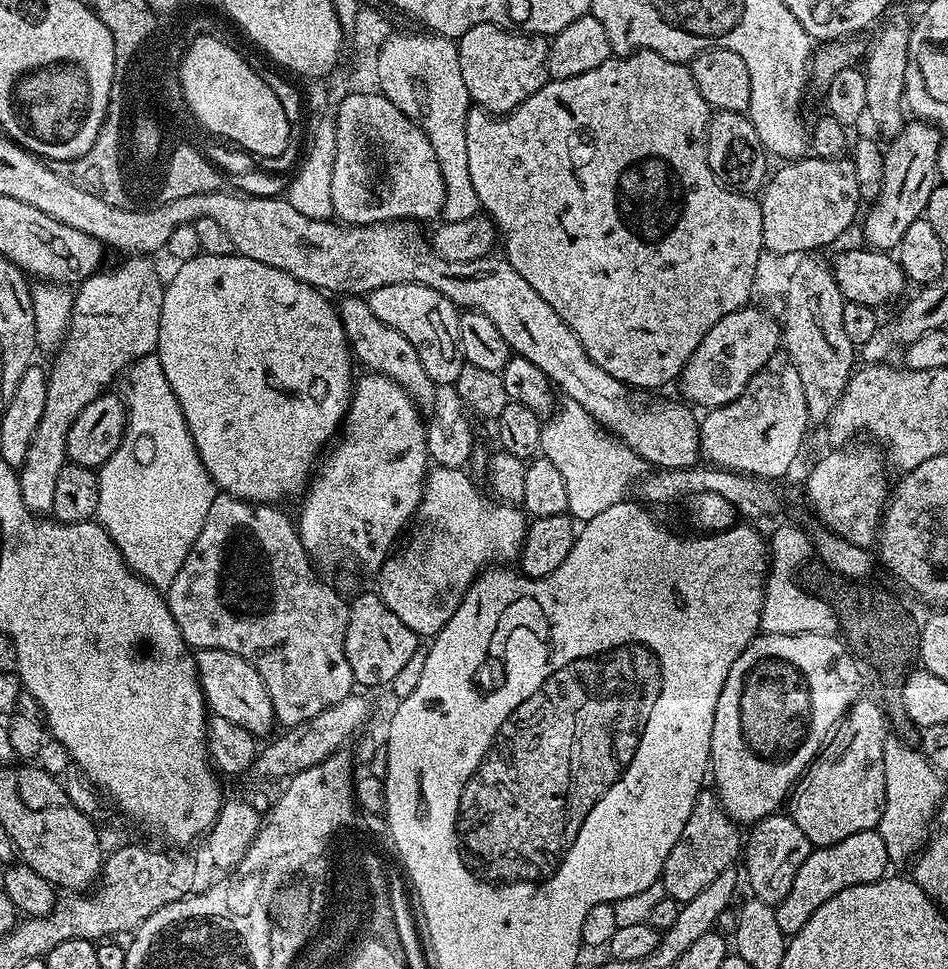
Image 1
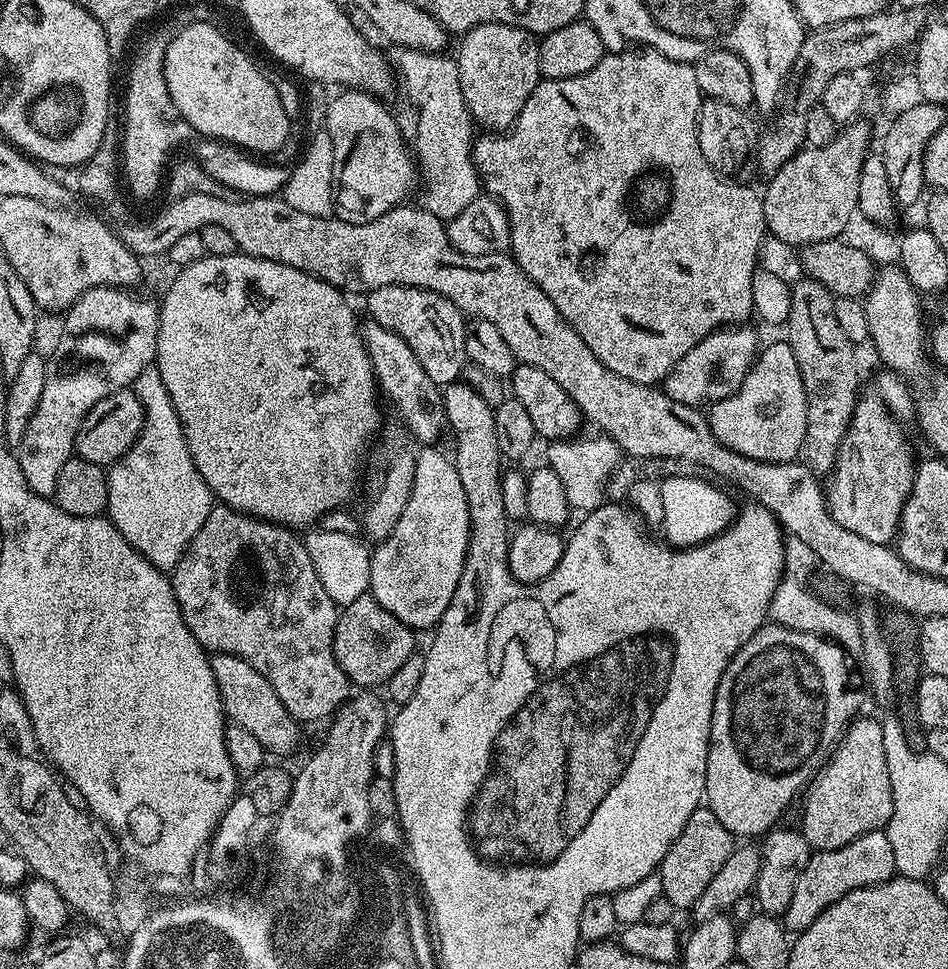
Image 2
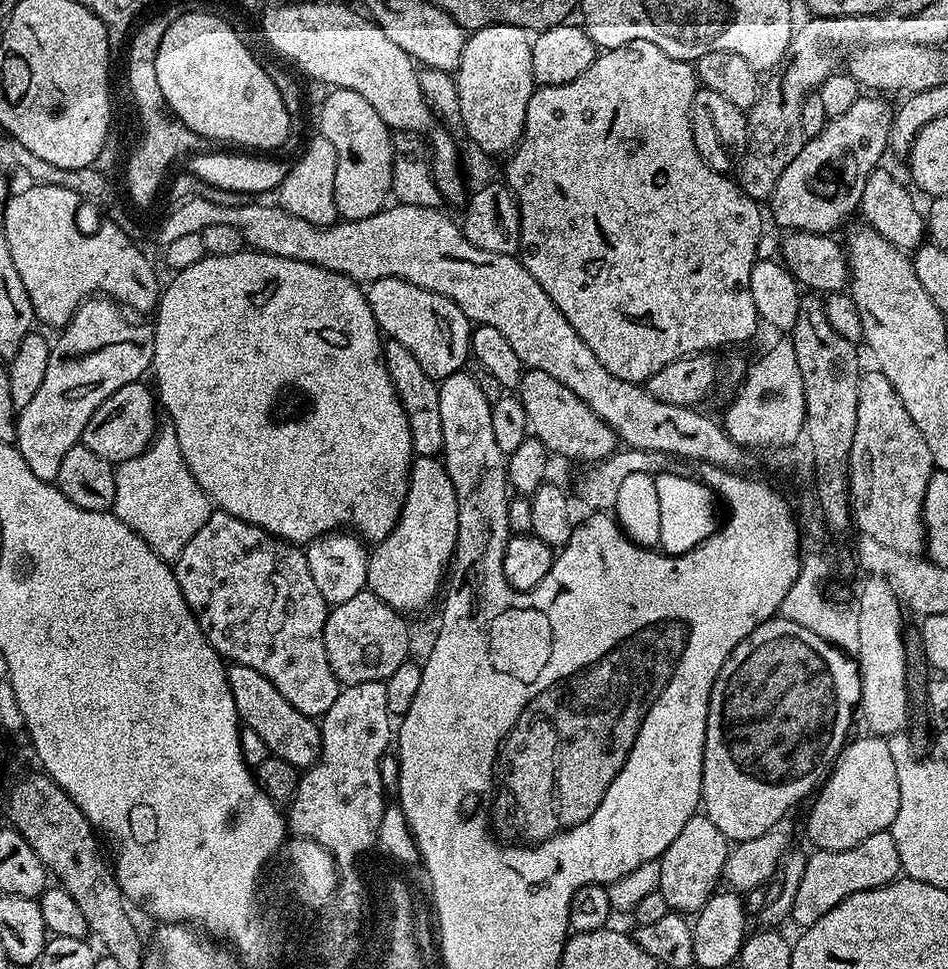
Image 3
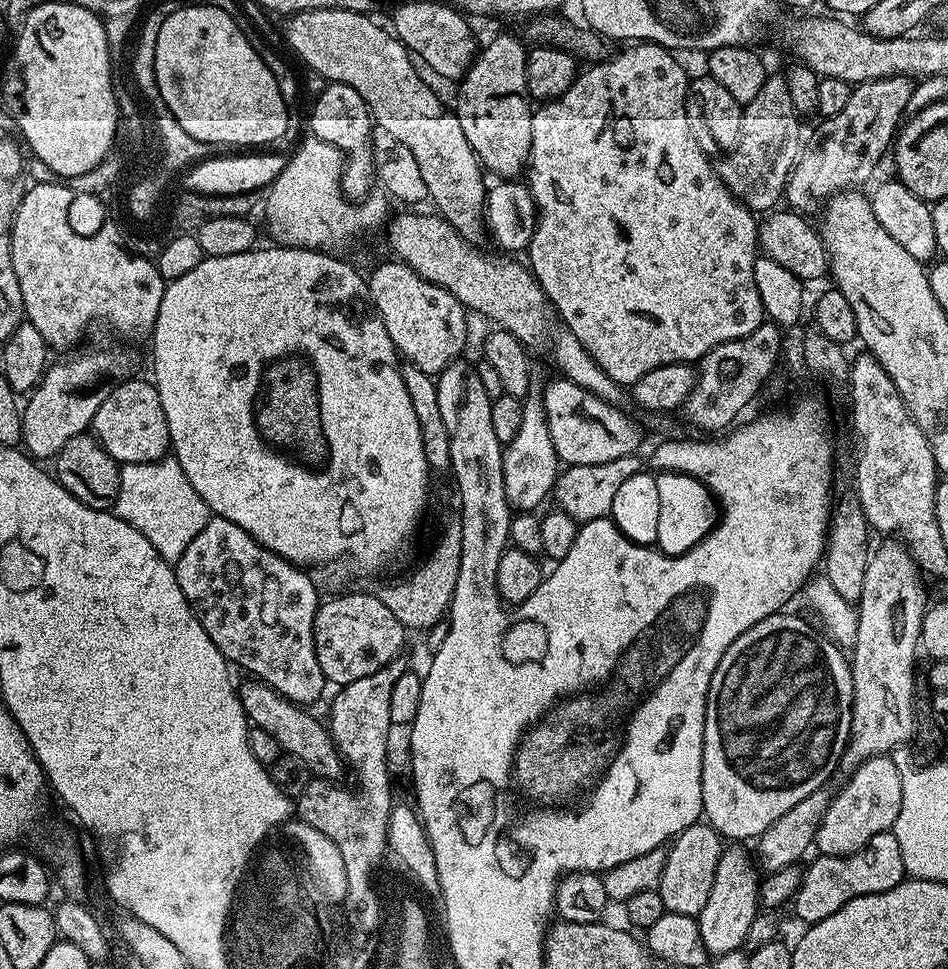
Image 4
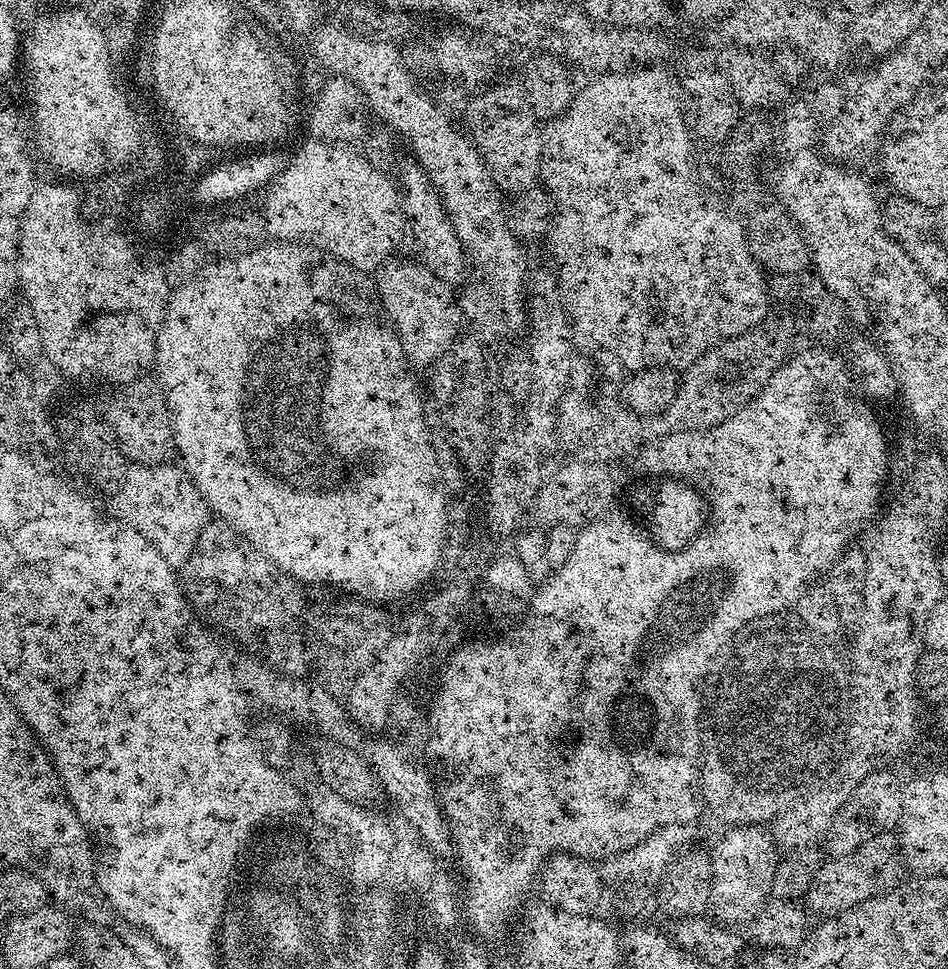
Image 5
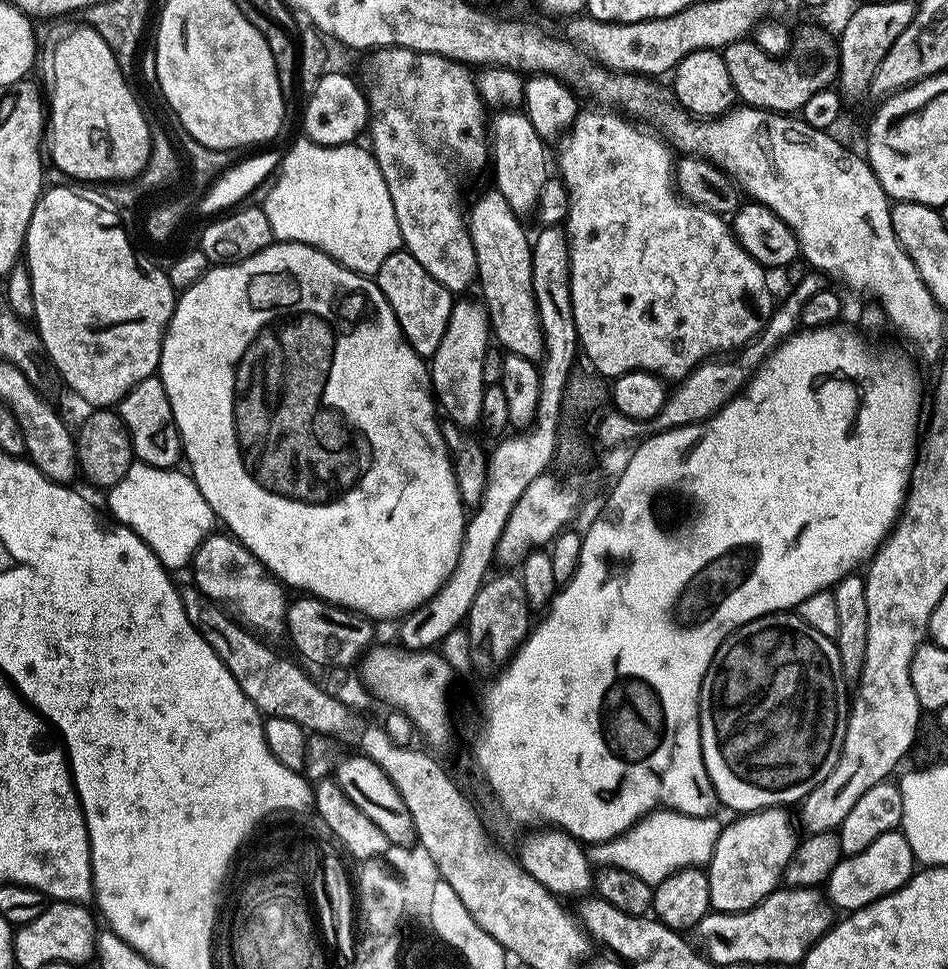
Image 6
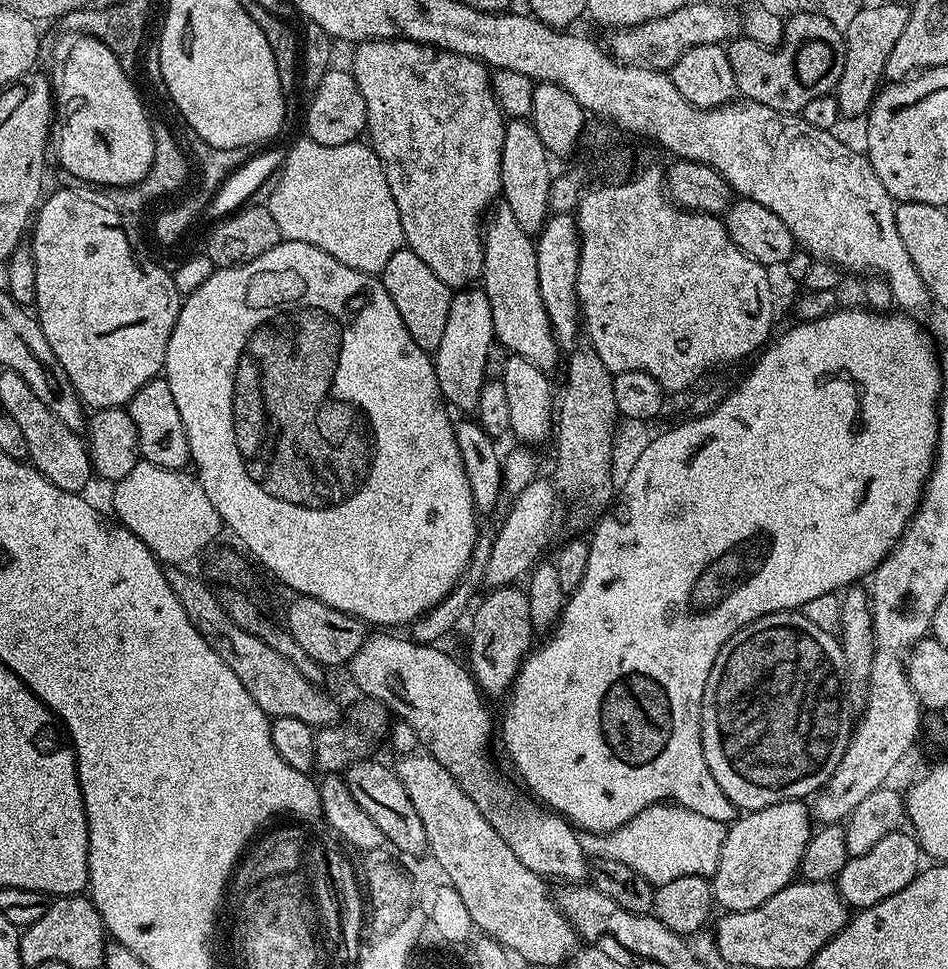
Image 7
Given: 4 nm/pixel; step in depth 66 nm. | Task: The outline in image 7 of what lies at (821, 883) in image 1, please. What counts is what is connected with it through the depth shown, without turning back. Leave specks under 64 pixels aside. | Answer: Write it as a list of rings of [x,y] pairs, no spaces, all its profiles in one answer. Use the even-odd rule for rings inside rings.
[[[897,830],[886,834],[886,838],[881,838],[867,854],[849,856],[834,883],[849,909],[869,908],[890,898],[890,894],[898,894],[898,890],[906,890],[922,870],[920,860],[922,853],[915,835],[908,830]]]

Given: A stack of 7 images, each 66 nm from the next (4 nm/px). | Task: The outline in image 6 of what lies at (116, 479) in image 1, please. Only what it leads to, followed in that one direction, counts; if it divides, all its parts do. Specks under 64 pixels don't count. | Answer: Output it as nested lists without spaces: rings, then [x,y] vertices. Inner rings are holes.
[[[134,462],[122,482],[107,489],[106,496],[111,519],[136,532],[169,570],[187,569],[200,543],[213,535],[212,524],[217,523],[210,502],[202,498],[191,475],[176,468],[155,468]]]

